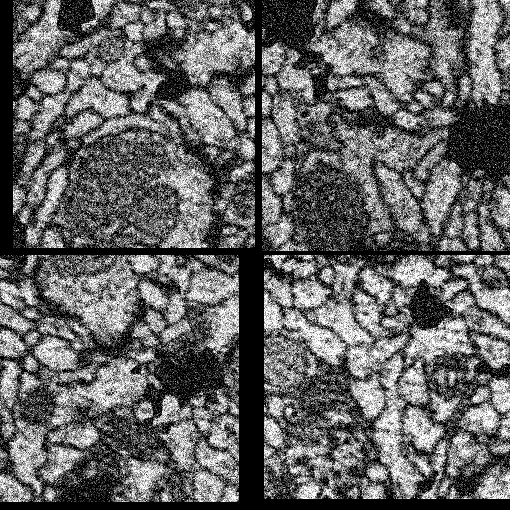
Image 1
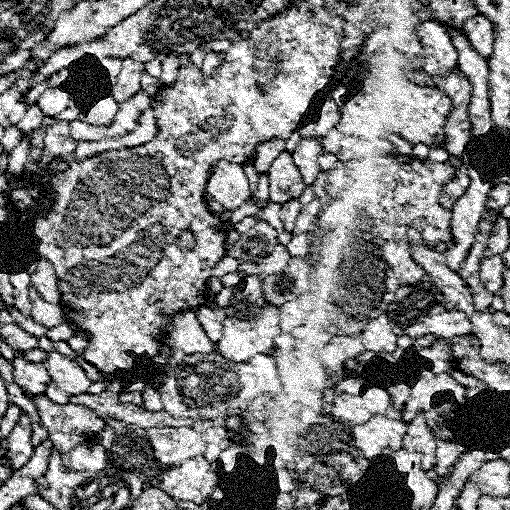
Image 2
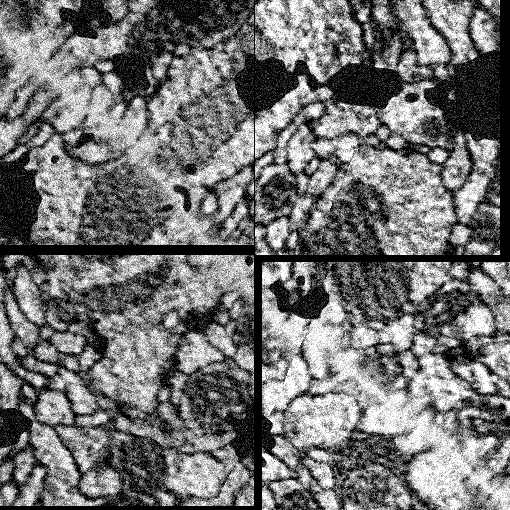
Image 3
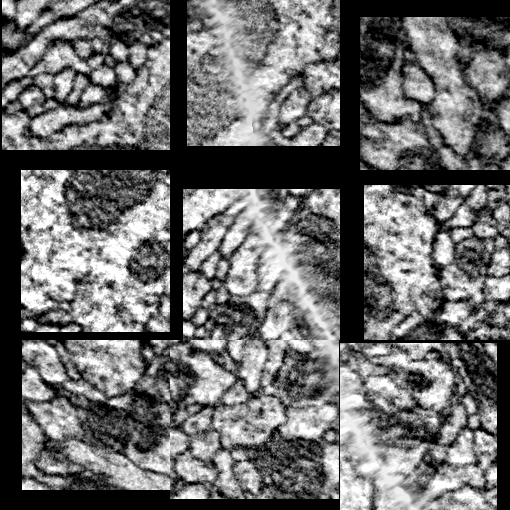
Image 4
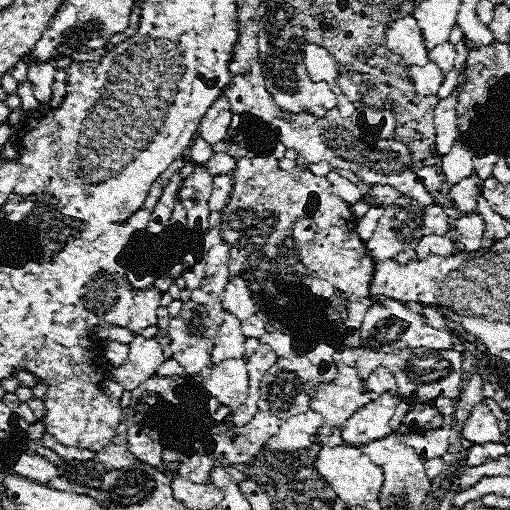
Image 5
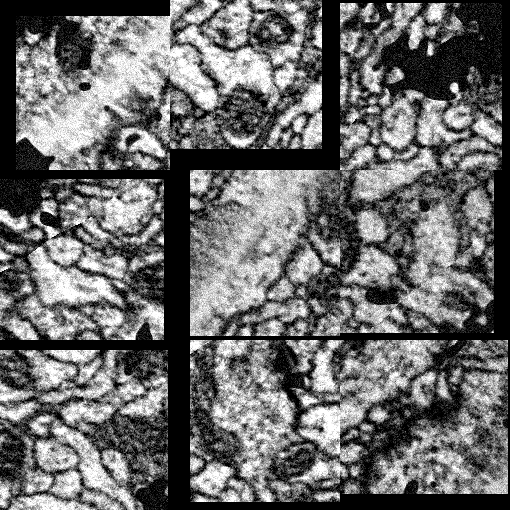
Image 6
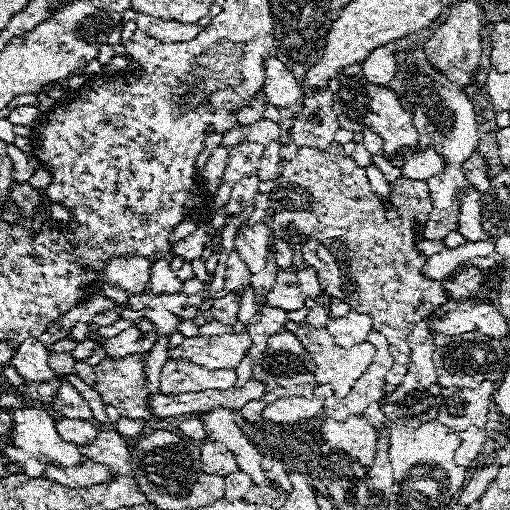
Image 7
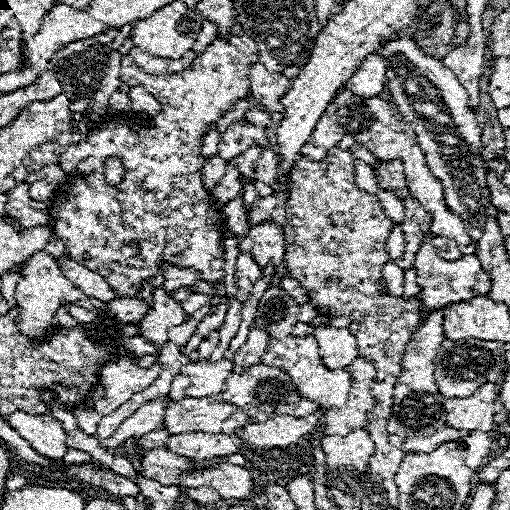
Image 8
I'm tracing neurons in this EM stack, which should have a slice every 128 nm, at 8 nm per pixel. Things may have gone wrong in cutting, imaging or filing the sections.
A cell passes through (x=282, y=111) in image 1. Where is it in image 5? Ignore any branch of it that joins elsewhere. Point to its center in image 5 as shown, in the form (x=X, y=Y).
(x=212, y=130)

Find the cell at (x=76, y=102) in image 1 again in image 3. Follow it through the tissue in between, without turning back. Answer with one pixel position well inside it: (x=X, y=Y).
(x=101, y=100)

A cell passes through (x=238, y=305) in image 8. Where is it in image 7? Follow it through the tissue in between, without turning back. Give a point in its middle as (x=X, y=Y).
(x=208, y=329)

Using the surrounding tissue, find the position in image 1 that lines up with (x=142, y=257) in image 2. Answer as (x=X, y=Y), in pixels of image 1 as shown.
(x=148, y=234)

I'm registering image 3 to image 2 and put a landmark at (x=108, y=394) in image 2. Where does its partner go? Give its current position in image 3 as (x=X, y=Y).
(x=126, y=415)

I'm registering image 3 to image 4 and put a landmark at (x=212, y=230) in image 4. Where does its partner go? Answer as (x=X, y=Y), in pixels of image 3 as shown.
(x=228, y=198)

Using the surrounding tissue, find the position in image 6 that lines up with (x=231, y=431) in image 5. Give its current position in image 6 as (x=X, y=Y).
(x=97, y=397)

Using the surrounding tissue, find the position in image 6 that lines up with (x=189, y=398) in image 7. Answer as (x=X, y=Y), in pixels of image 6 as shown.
(x=25, y=395)

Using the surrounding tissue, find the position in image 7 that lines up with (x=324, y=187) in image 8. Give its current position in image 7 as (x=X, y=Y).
(x=322, y=176)

